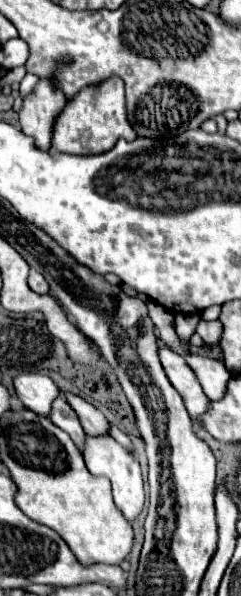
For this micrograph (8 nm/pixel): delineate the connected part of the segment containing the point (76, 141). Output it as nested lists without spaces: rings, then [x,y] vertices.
[[[114,76],[102,84],[88,86],[74,100],[66,102],[66,108],[56,118],[54,138],[50,154],[74,154],[74,156],[94,156],[112,150],[118,138],[134,140],[136,132],[128,124],[124,106],[124,82]]]

